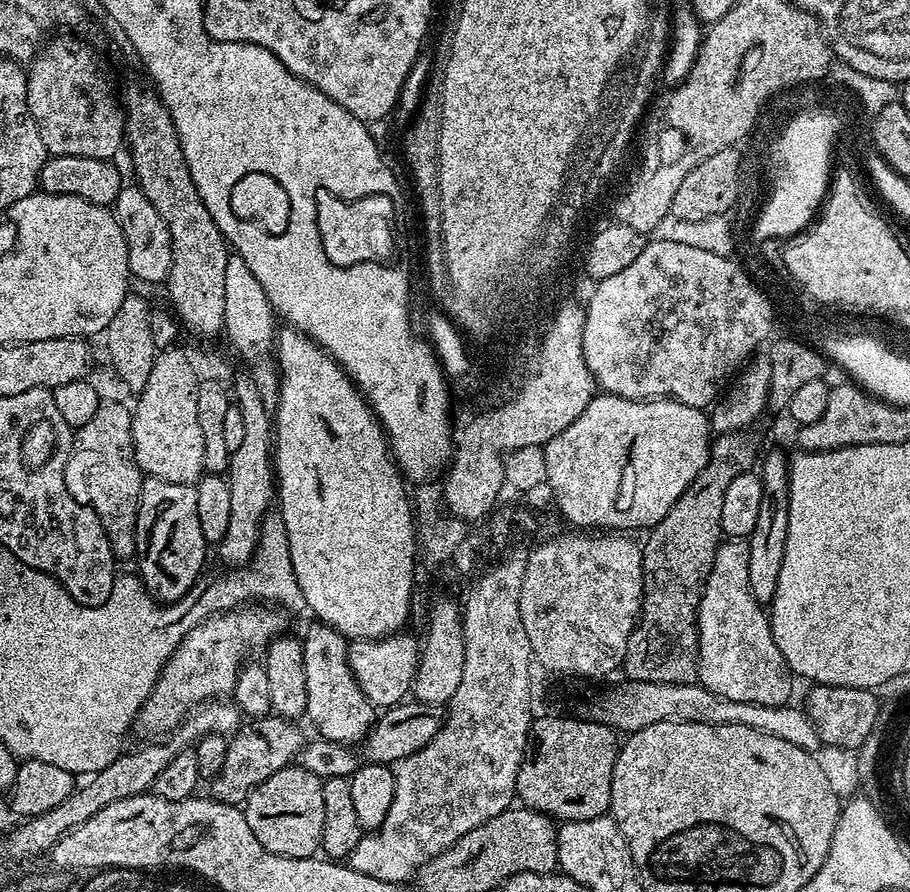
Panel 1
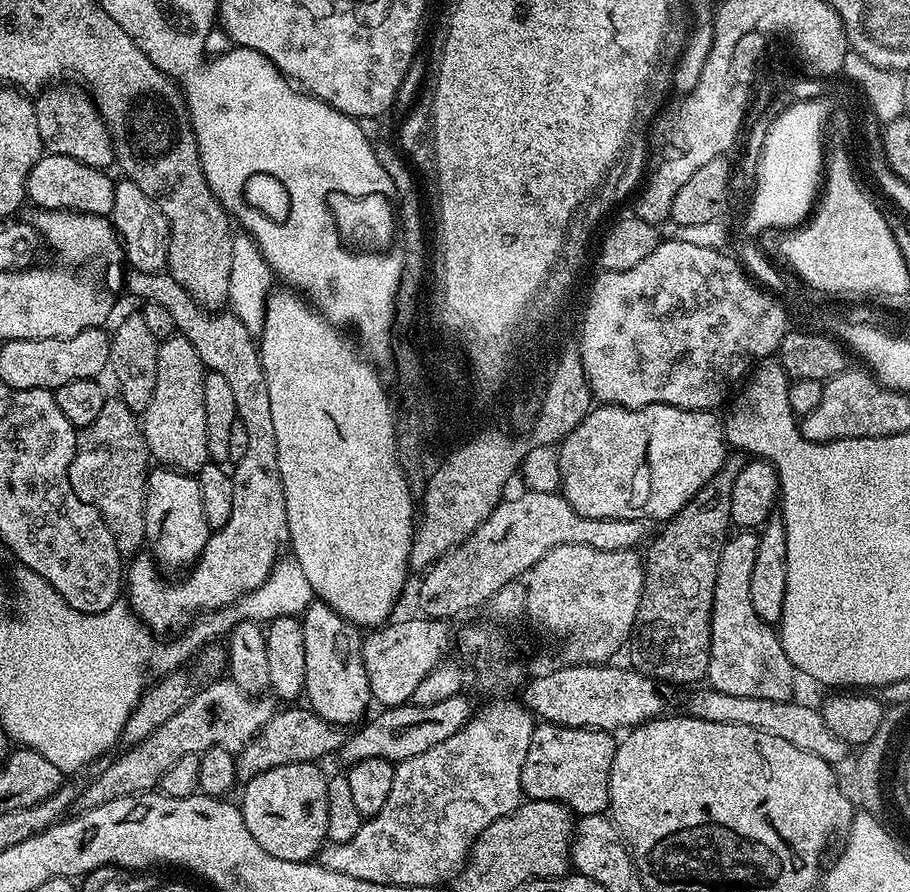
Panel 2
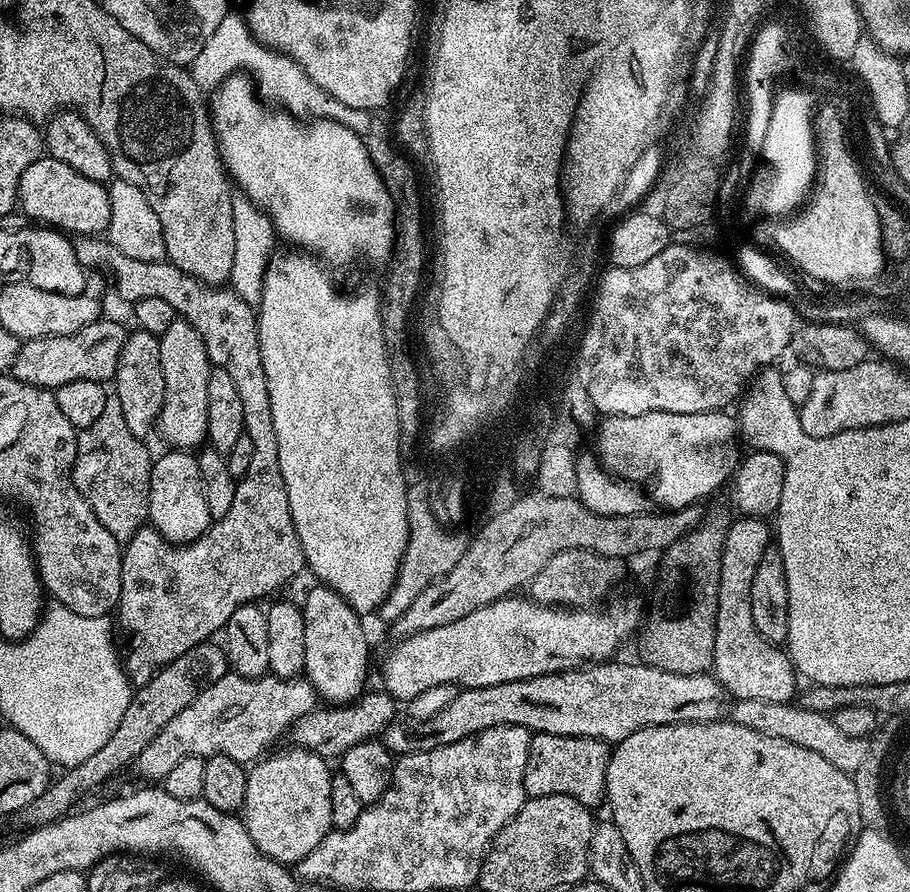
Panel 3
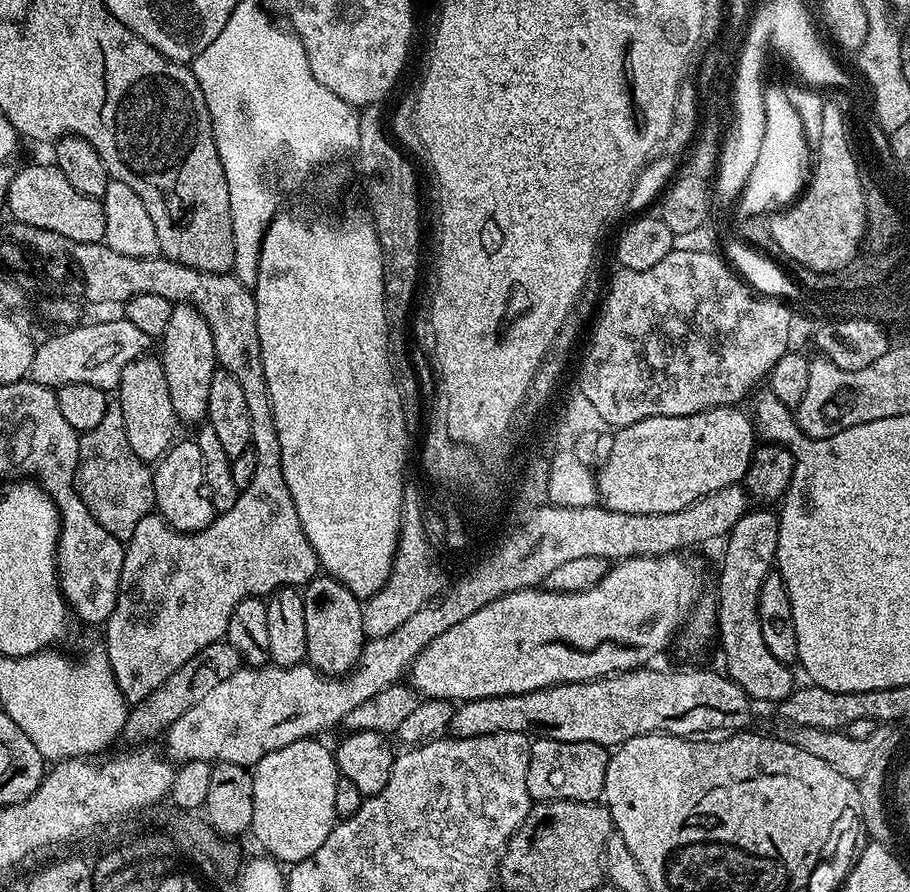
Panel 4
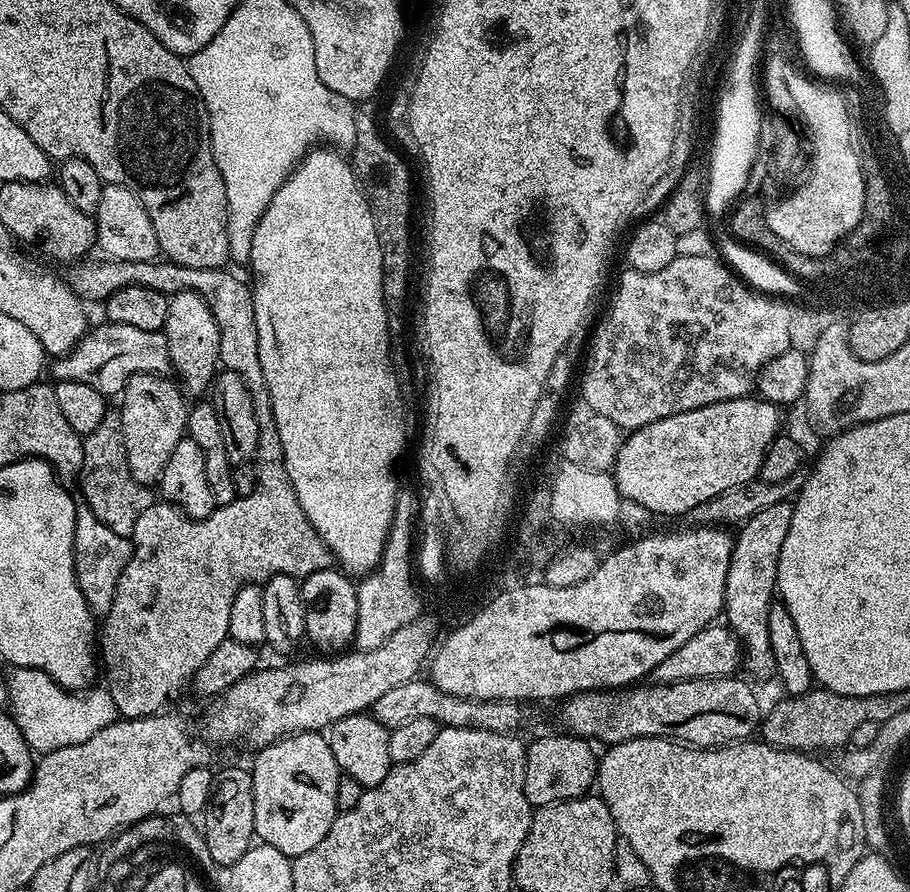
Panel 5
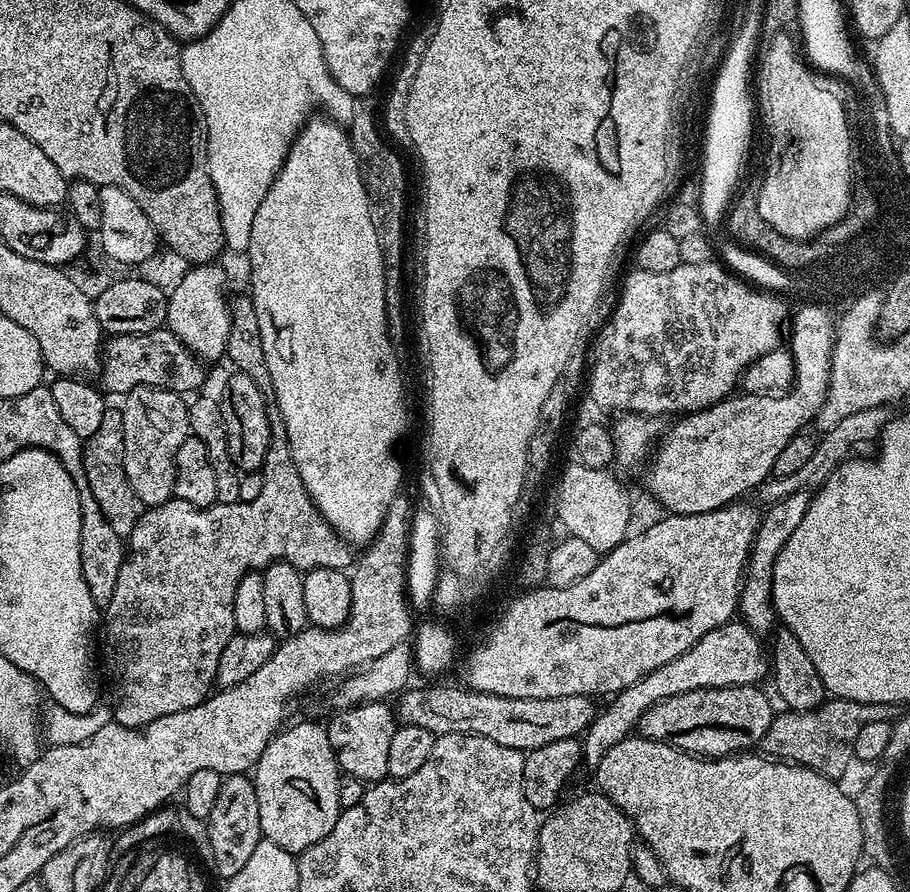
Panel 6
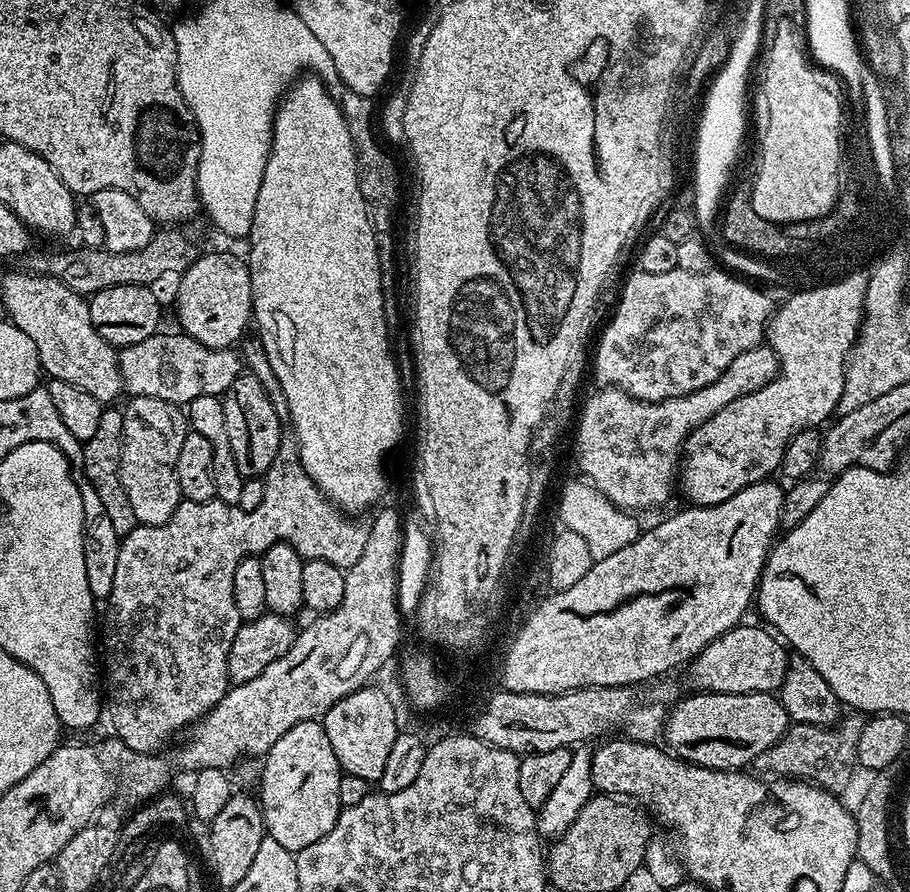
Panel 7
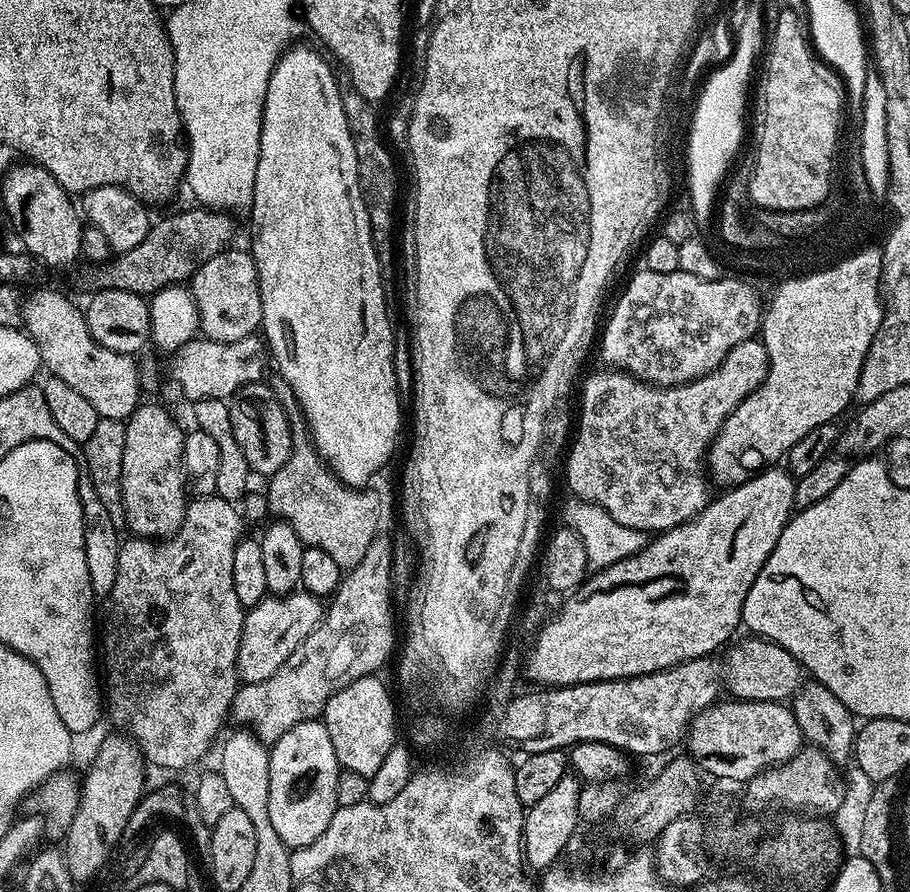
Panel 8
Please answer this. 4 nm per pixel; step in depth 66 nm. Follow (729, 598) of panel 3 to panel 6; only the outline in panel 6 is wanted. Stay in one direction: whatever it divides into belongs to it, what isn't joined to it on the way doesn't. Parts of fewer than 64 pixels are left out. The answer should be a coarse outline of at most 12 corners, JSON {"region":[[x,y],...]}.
{"region":[[808,492],[763,509],[740,584],[739,619],[761,638],[778,620],[774,562]]}

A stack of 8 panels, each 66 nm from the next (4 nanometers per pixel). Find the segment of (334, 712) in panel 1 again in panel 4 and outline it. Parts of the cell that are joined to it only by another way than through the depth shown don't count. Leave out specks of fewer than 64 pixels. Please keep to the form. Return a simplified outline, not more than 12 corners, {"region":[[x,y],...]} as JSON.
{"region":[[327,574],[303,585],[306,657],[343,676],[364,648],[361,597]]}

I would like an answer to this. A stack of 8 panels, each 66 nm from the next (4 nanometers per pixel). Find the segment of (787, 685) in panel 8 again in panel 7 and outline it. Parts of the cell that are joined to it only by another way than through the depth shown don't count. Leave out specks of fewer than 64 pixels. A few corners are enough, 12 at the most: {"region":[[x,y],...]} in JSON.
{"region":[[741,622],[686,671],[693,689],[779,693],[789,649]]}

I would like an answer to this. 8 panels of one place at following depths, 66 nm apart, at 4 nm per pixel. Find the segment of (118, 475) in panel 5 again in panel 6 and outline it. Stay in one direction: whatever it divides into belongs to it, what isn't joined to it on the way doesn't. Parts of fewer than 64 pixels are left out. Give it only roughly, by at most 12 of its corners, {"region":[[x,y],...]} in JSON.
{"region":[[119,407],[83,441],[86,482],[114,534],[146,509],[126,478]]}

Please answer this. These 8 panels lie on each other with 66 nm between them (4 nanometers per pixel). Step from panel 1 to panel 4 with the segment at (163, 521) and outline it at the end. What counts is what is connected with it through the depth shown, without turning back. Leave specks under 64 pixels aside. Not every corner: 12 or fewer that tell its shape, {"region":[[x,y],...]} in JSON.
{"region":[[177,439],[155,461],[155,511],[201,532],[218,513],[202,450]]}

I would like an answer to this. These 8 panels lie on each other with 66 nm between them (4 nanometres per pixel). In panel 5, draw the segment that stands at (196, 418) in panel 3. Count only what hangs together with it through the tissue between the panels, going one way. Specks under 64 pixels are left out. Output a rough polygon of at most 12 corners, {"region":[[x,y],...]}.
{"region":[[196,292],[169,299],[162,329],[189,397],[218,375],[220,334]]}

